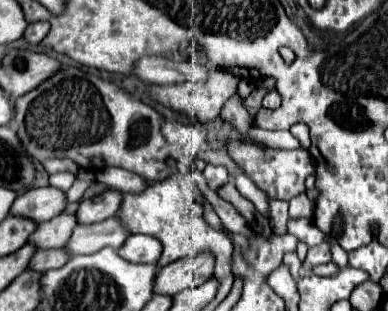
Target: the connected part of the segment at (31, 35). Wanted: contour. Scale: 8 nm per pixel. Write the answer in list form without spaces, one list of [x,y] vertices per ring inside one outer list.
[[[36,22],[30,24],[30,28],[26,28],[26,32],[24,32],[24,38],[26,38],[28,42],[34,42],[34,44],[38,44],[38,42],[42,42],[42,40],[46,38],[48,30],[50,30],[49,22]]]

